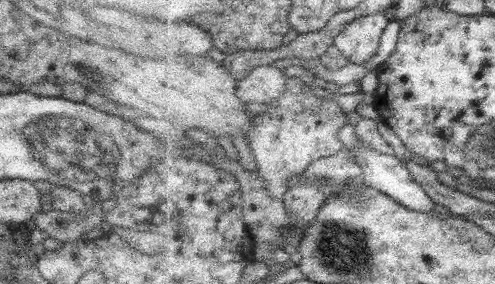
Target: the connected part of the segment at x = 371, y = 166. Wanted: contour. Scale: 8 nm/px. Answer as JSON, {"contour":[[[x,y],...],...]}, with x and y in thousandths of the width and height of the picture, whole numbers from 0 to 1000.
{"contour":[[[707,437],[695,440],[691,461],[685,461],[685,493],[693,504],[693,528],[709,525],[713,539],[721,539],[717,567],[733,588],[733,644],[745,655],[745,662],[756,662],[770,673],[770,680],[782,683],[790,701],[810,715],[810,722],[834,746],[863,754],[875,754],[875,746],[879,746],[883,722],[879,722],[875,701],[863,687],[859,665],[834,634],[834,620],[830,620],[830,606],[822,599],[818,574],[810,574],[810,567],[794,546],[770,542],[758,528],[749,528],[749,521],[737,521],[737,514],[729,507],[729,496],[725,496],[719,444]]]}

